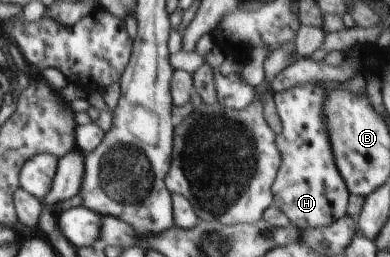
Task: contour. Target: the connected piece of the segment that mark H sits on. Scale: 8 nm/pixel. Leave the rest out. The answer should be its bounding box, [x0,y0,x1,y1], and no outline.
[270,83,349,229]

